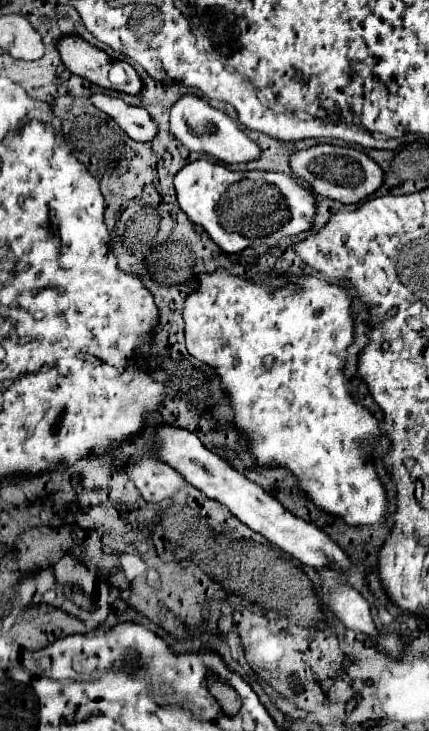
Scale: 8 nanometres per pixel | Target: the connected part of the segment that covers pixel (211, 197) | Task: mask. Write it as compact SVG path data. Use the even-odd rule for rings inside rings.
M196 160L174 176L174 190L180 210L190 222L202 226L224 252L240 252L246 246L274 246L286 236L312 228L314 196L290 174L282 172L234 172L218 162Z

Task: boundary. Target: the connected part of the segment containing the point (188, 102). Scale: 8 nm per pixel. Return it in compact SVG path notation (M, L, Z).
M184 94L176 104L170 108L170 132L172 136L184 144L190 152L208 154L214 160L226 162L226 164L240 164L250 162L260 156L260 148L256 142L252 142L234 120L230 120L224 112L208 106L204 100L200 100L194 94Z

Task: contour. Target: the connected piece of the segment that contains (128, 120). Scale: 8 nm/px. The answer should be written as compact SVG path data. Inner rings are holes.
M92 94L90 102L106 112L132 140L148 142L156 134L156 124L150 120L150 114L144 108L128 106L122 98L114 98L108 94Z

